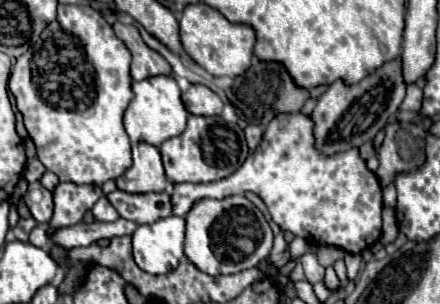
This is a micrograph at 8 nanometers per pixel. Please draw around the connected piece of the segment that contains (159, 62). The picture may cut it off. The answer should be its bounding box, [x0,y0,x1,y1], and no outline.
[112,21,172,81]

